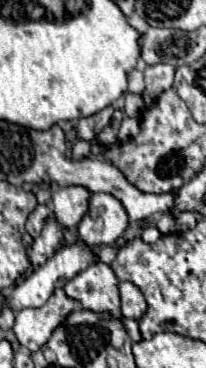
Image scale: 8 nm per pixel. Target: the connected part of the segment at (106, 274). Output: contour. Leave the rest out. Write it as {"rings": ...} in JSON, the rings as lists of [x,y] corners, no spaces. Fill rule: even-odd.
{"rings":[[[91,263],[85,271],[77,273],[65,287],[71,299],[77,299],[93,313],[109,313],[113,319],[123,319],[119,309],[119,281],[113,269],[105,263]]]}

